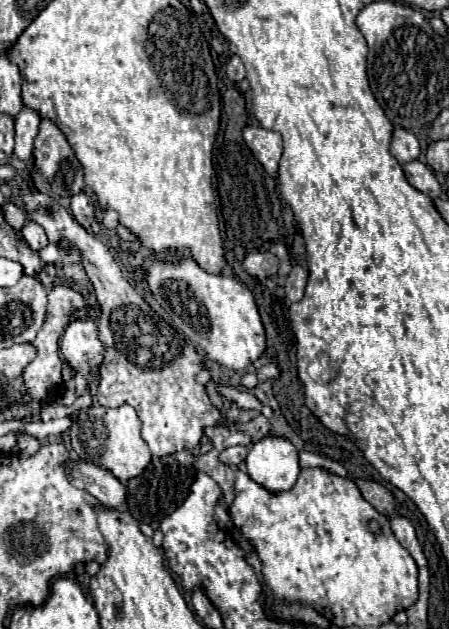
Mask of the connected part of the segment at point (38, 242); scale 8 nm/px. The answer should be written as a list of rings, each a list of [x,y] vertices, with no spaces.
[[[27,221],[27,223],[23,225],[21,233],[23,233],[25,241],[27,241],[35,251],[43,249],[43,247],[49,243],[49,241],[47,241],[47,235],[45,235],[45,231],[43,231],[43,227],[39,227],[35,221]]]

